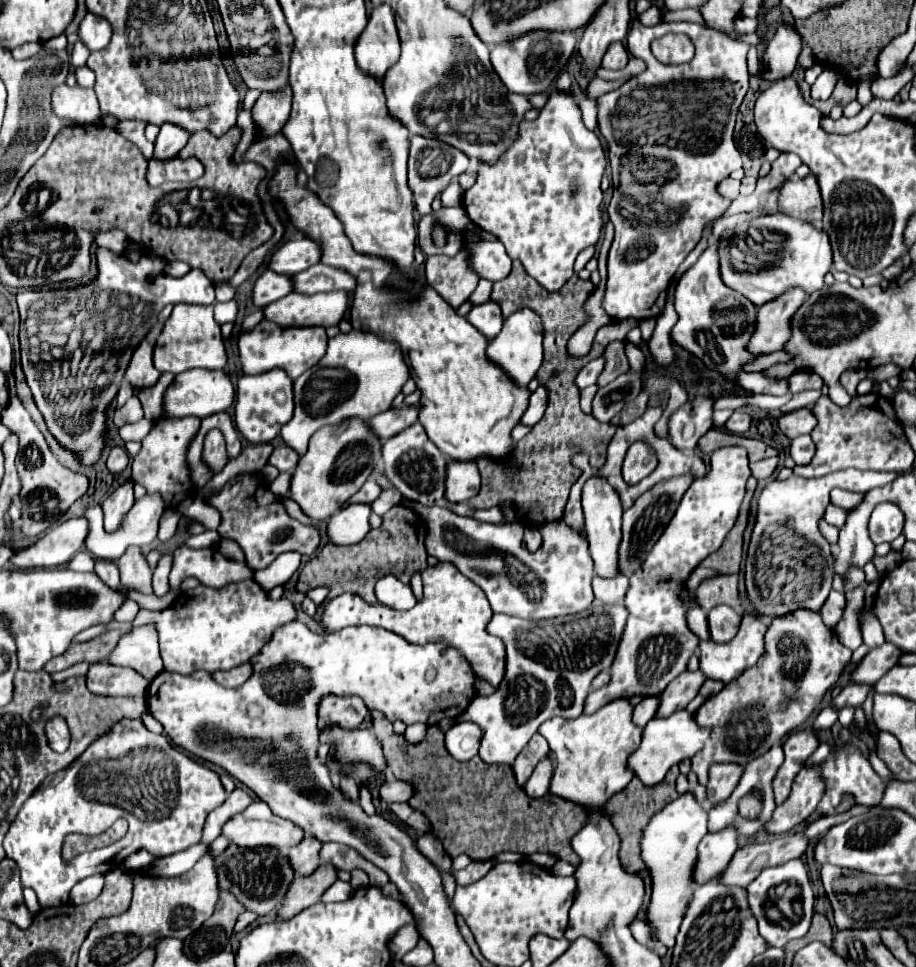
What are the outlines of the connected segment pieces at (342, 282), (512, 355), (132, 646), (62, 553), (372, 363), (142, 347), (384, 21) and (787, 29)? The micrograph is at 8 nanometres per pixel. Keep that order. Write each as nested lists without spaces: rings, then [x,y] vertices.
[[[316,263],[314,267],[300,271],[298,275],[292,275],[292,279],[294,279],[294,291],[304,293],[304,295],[334,291],[334,289],[352,293],[356,287],[354,277],[350,277],[346,271],[328,267],[324,263]]]
[[[518,309],[516,313],[512,313],[504,321],[502,331],[488,343],[486,355],[502,371],[506,371],[506,375],[514,383],[518,383],[518,387],[526,387],[534,379],[536,371],[542,365],[542,323],[540,323],[540,317],[530,309]]]
[[[148,623],[142,627],[132,627],[128,633],[122,633],[108,661],[115,666],[134,669],[148,681],[154,679],[154,675],[164,669],[156,627]]]
[[[84,517],[68,519],[46,533],[42,537],[10,557],[10,563],[20,569],[34,569],[34,567],[64,567],[84,545],[88,535],[88,521]]]
[[[356,329],[350,333],[338,333],[328,341],[324,359],[294,381],[294,417],[286,423],[286,427],[282,427],[280,435],[288,447],[292,447],[298,455],[304,455],[308,439],[324,425],[342,423],[342,419],[352,417],[370,419],[390,409],[392,399],[400,393],[408,379],[408,367],[396,341]]]
[[[174,305],[166,306],[159,314],[158,321],[152,331],[146,335],[146,339],[142,339],[142,343],[134,349],[134,355],[128,363],[128,369],[126,369],[126,375],[124,379],[132,385],[132,387],[150,387],[158,381],[160,377],[160,371],[152,365],[152,349],[154,349],[154,343],[160,335],[160,329],[164,326],[166,319],[170,316]]]
[[[378,5],[368,17],[368,25],[356,43],[356,61],[364,73],[380,81],[390,65],[400,57],[400,39],[390,5]]]
[[[780,23],[776,35],[772,37],[772,41],[764,51],[762,57],[764,65],[760,69],[760,77],[766,81],[778,81],[782,77],[790,77],[796,67],[800,45],[802,39],[794,31],[794,27]]]

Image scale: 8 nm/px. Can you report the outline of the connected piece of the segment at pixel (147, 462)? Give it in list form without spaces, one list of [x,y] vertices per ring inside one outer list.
[[[182,417],[182,419],[160,419],[154,423],[152,431],[142,439],[142,449],[138,457],[132,461],[132,479],[146,489],[146,493],[160,493],[166,507],[176,509],[182,501],[192,497],[190,483],[190,467],[186,463],[186,451],[190,447],[190,439],[198,433],[200,427],[198,417]]]

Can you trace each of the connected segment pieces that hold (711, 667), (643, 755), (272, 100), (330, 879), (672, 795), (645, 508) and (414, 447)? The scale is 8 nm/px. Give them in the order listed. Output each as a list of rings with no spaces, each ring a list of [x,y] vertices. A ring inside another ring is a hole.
[[[744,613],[740,631],[736,633],[736,637],[732,641],[728,641],[728,643],[700,641],[700,671],[702,671],[702,675],[706,675],[708,679],[718,679],[722,683],[736,679],[742,671],[752,667],[758,661],[758,657],[764,653],[764,641],[762,641],[764,633],[766,633],[766,625],[760,621],[760,617],[754,613]]]
[[[678,711],[666,719],[652,719],[644,731],[642,731],[642,743],[640,747],[630,755],[628,759],[628,767],[634,773],[634,777],[638,777],[646,787],[654,787],[656,783],[660,783],[664,779],[664,775],[668,773],[668,769],[676,763],[680,763],[682,759],[690,759],[694,753],[698,753],[704,745],[708,737],[706,729],[700,729],[698,723],[694,721],[692,713]]]
[[[284,87],[282,91],[276,93],[262,93],[258,97],[250,111],[254,115],[254,123],[262,127],[262,135],[276,135],[284,127],[290,115],[290,99],[292,99],[290,87]]]
[[[320,865],[312,875],[308,877],[294,877],[294,883],[290,883],[286,897],[278,909],[276,919],[290,919],[302,909],[314,905],[320,901],[322,893],[336,881],[336,869],[332,865]]]
[[[634,779],[624,791],[620,791],[618,795],[614,795],[610,801],[608,801],[608,805],[606,805],[606,811],[608,811],[608,815],[612,817],[612,821],[614,821],[614,827],[618,829],[618,835],[620,835],[620,839],[622,839],[622,847],[620,847],[620,859],[622,859],[622,863],[624,863],[624,867],[628,869],[628,871],[634,871],[634,873],[642,873],[644,869],[646,869],[646,865],[642,863],[642,855],[640,855],[640,839],[642,839],[642,827],[646,827],[646,823],[648,823],[648,819],[650,819],[650,815],[654,815],[654,813],[658,813],[666,803],[670,803],[670,801],[674,801],[676,799],[676,791],[674,789],[670,789],[670,787],[666,787],[666,781],[664,783],[660,783],[658,787],[654,787],[654,791],[650,791],[650,789],[646,789],[646,787],[642,787],[642,783],[638,781],[638,779]]]
[[[680,475],[674,479],[666,479],[656,483],[652,489],[648,489],[646,493],[642,493],[636,503],[624,511],[622,517],[622,543],[618,547],[618,573],[620,575],[634,575],[634,571],[638,571],[638,567],[642,567],[648,551],[652,551],[656,539],[662,535],[666,523],[670,523],[668,519],[674,515],[684,491],[690,487],[694,479],[690,475]]]
[[[420,423],[410,425],[398,435],[386,439],[382,443],[382,473],[390,479],[392,485],[408,495],[412,501],[420,501],[424,505],[432,505],[432,501],[442,501],[444,497],[444,477],[446,477],[446,457],[444,453],[428,439],[424,427]],[[412,481],[412,485],[408,485]]]

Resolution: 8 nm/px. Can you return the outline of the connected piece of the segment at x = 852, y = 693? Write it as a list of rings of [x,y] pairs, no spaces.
[[[850,683],[848,687],[844,687],[840,691],[840,695],[836,695],[832,699],[832,707],[836,711],[840,711],[842,707],[856,707],[856,705],[862,705],[866,695],[868,695],[868,685],[856,685],[856,683]]]

